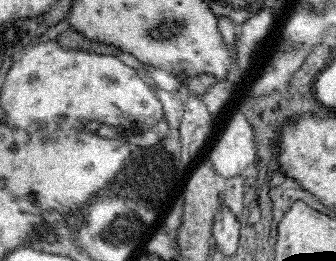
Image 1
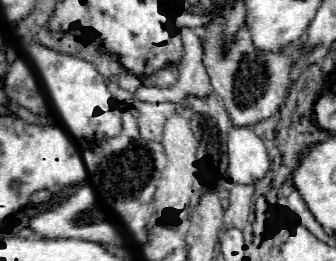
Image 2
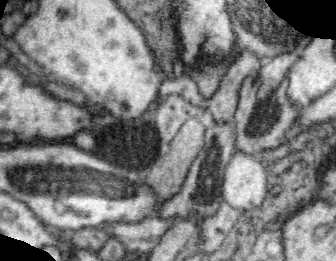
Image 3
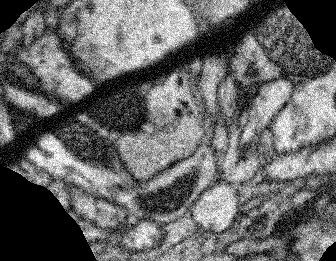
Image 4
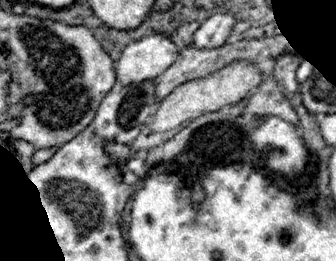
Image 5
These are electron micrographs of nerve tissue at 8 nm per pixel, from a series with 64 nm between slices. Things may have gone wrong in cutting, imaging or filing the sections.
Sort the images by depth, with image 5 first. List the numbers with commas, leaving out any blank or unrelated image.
5, 1, 2, 3, 4

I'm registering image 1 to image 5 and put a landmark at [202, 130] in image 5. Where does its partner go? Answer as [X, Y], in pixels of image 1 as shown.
[171, 173]

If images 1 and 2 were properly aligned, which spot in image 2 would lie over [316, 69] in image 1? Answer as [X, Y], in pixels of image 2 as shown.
[314, 90]

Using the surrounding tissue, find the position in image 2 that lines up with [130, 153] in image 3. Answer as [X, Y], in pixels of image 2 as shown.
[129, 173]

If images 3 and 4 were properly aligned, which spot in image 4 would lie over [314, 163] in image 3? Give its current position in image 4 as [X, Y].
[282, 211]

